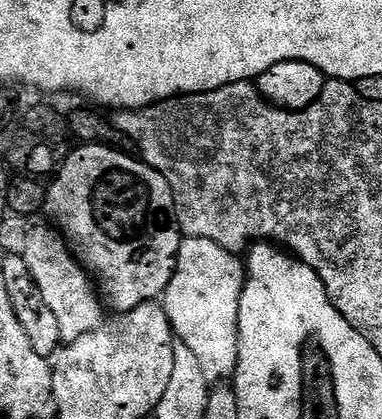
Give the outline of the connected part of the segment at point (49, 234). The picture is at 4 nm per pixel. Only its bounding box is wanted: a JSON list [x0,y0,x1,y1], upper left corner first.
[24,226,103,341]

